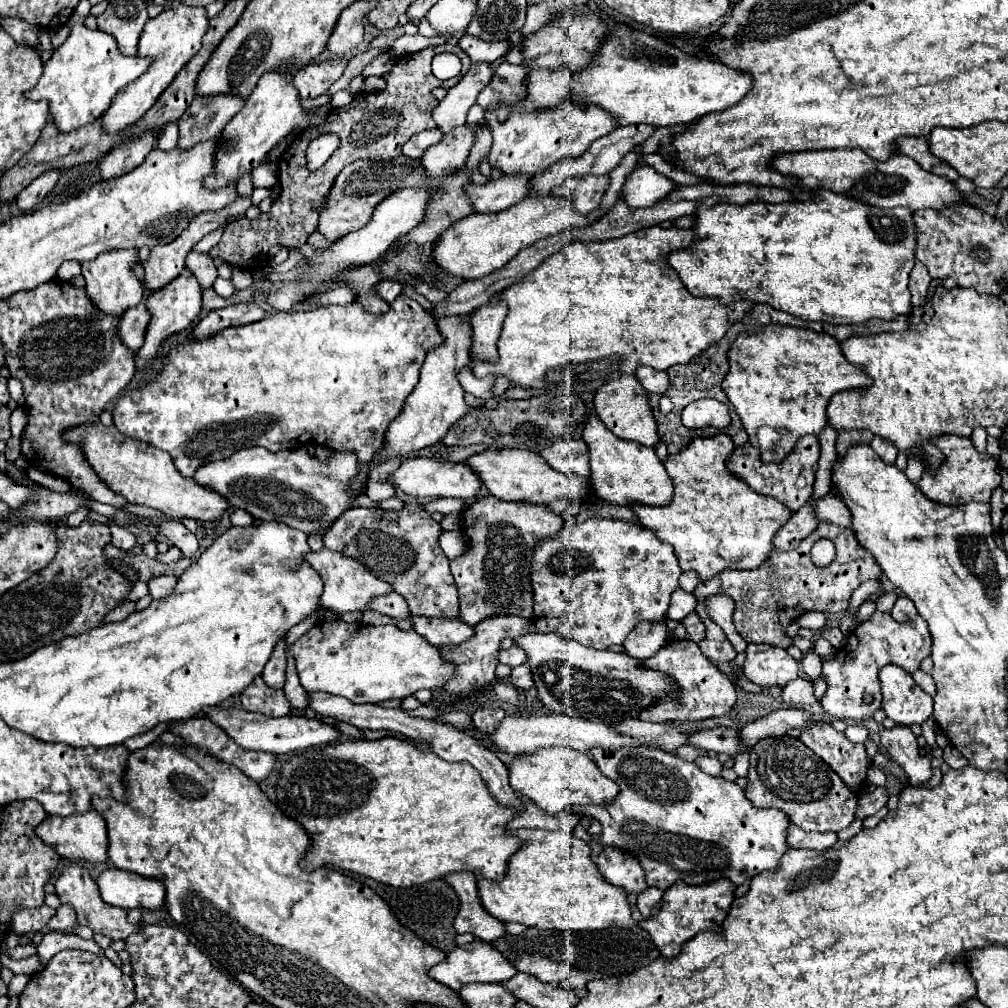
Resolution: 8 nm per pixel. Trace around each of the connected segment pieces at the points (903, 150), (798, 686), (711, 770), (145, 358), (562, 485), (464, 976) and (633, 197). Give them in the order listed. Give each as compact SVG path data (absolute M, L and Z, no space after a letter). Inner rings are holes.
M904 138L900 140L900 144L896 144L896 150L904 156L910 156L912 160L916 160L920 164L920 168L924 168L926 172L932 172L936 176L944 176L948 180L956 180L958 174L942 160L938 160L936 156L930 154L928 150L928 142L926 138L920 140L912 140L912 138Z
M806 678L792 680L782 690L782 702L786 706L798 706L798 708L814 704L816 698L814 698L814 690L812 690L812 682Z
M702 756L696 760L696 764L706 772L706 774L712 774L712 776L718 776L720 770L722 770L722 764L714 758L714 756Z
M186 268L176 280L172 280L172 284L164 286L160 292L154 292L152 296L148 296L148 310L152 314L152 320L150 320L148 330L146 330L146 342L136 352L136 366L138 366L138 370L144 370L150 364L150 360L156 356L156 352L158 352L158 348L160 348L160 344L162 344L162 340L166 336L192 326L194 318L202 310L202 294L204 294L204 290L200 288L200 282Z
M504 448L504 450L486 450L482 454L470 456L464 460L482 480L482 484L490 490L492 496L500 500L512 502L534 502L534 504L550 504L552 500L566 496L570 500L586 500L594 496L594 488L588 478L574 478L550 468L538 454L518 448Z
M474 940L464 946L456 946L452 952L446 954L446 958L440 964L428 970L430 978L434 978L436 982L452 990L460 990L464 984L470 984L470 982L504 982L514 974L516 974L516 968L512 968L512 964L498 950L490 948L486 942L480 942L480 940Z
M638 166L624 182L620 198L628 204L628 208L652 208L656 202L670 196L672 190L678 186L666 178L664 174L658 174L652 166Z

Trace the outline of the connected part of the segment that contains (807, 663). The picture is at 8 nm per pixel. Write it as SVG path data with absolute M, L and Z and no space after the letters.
M812 650L804 654L804 660L802 660L802 670L806 672L806 676L810 680L816 680L822 676L822 660L818 654L814 654Z

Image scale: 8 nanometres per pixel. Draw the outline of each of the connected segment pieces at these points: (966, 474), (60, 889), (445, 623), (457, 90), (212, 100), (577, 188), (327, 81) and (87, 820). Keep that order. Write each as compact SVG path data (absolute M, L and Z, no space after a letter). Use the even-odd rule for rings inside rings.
M940 436L940 440L932 440L932 444L936 444L938 448L938 442L944 442L944 462L940 464L938 472L924 472L922 478L918 480L918 488L920 492L934 500L934 502L940 502L940 504L950 504L950 506L960 506L960 504L966 504L966 502L990 502L990 496L992 496L992 490L1002 482L1000 480L1000 474L998 474L998 462L992 460L988 454L980 454L976 452L976 448L972 446L970 438L960 438L960 436Z
M68 864L62 874L56 880L56 896L60 898L62 904L70 904L76 910L78 916L78 924L82 926L90 926L94 932L98 934L106 934L112 940L126 940L132 932L138 930L138 926L130 924L126 920L126 910L124 908L114 908L110 904L104 904L104 900L100 898L98 886L94 882L94 878L90 876L90 872L84 866L78 864Z
M410 614L412 628L432 646L444 646L444 644L462 644L470 640L474 634L474 628L464 624L458 618L452 620L440 620L440 618L426 618L426 616L412 616Z
M478 62L472 64L462 80L448 90L446 98L440 100L434 110L434 120L444 134L466 122L466 114L476 104L478 92L486 88L492 78L494 68L488 62Z
M196 96L178 122L180 148L192 148L198 142L210 140L224 130L224 124L236 116L246 98L240 96Z
M570 176L560 188L554 188L552 194L576 202L576 210L588 216L602 202L602 196L606 194L608 186L608 176Z
M332 58L320 64L308 64L294 74L294 86L302 98L316 98L328 92L328 88L342 76L348 60Z
M96 810L86 812L86 814L76 814L76 816L64 816L64 818L46 814L46 818L36 826L36 836L40 836L40 840L44 840L44 844L54 848L62 858L88 860L88 862L106 862L108 860L106 822Z

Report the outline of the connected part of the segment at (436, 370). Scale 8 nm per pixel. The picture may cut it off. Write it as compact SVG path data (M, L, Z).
M470 314L440 318L438 330L444 340L440 346L428 350L428 356L420 370L420 382L414 388L414 392L408 396L400 412L402 416L392 420L392 424L388 426L388 434L386 434L388 440L378 462L392 456L406 458L418 452L420 448L436 444L448 432L448 428L468 412L468 406L464 402L464 390L460 388L460 382L458 382L458 372L470 364L470 350L472 350Z

